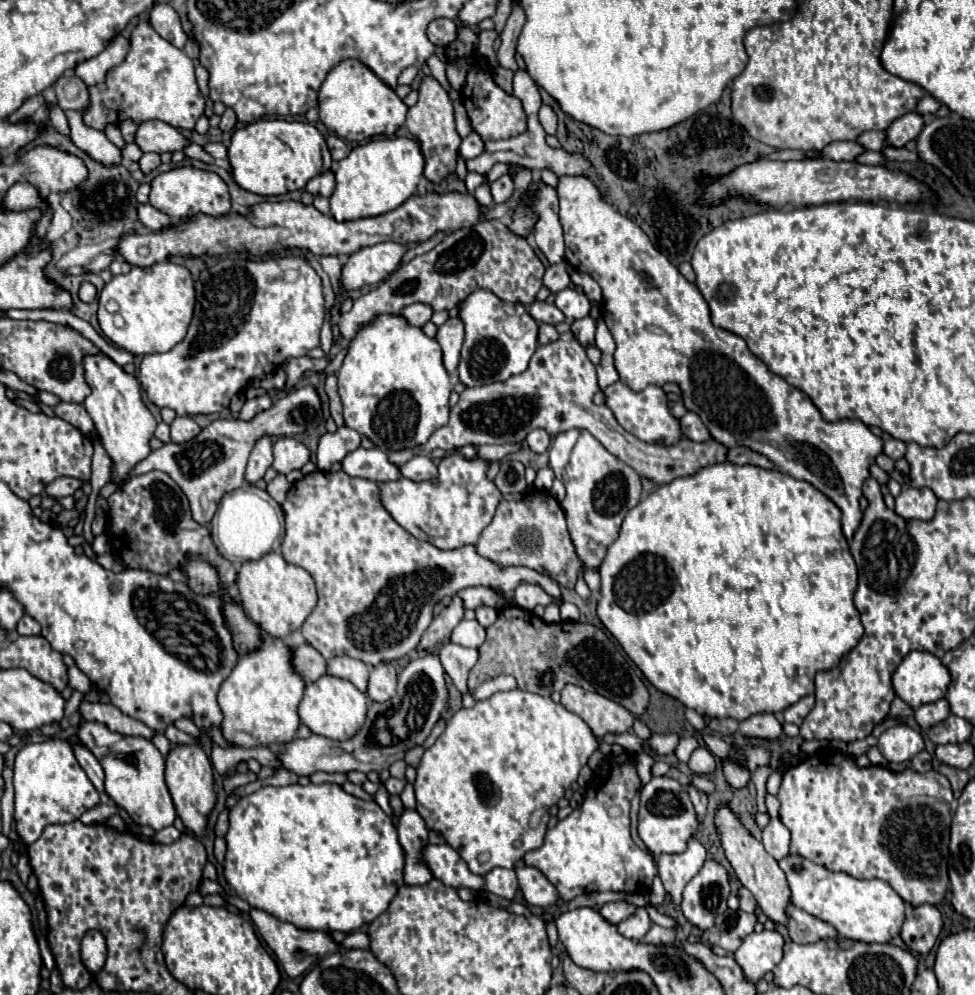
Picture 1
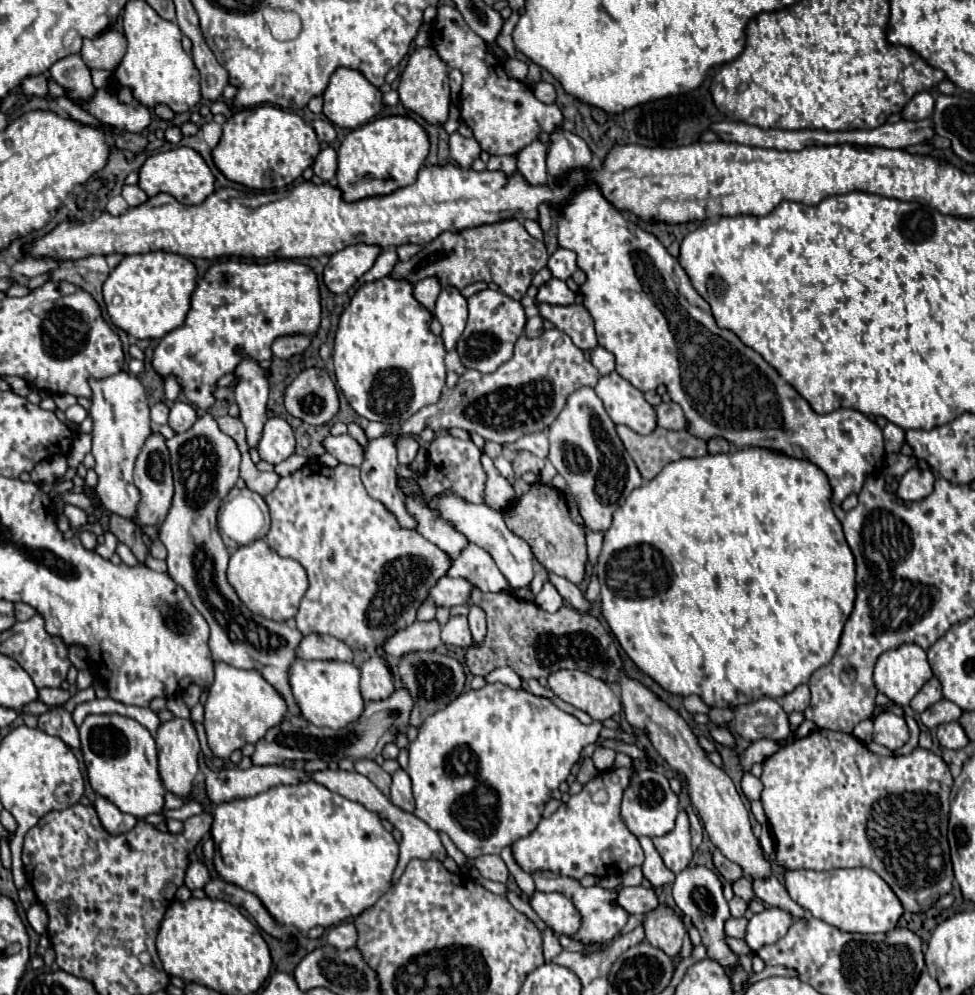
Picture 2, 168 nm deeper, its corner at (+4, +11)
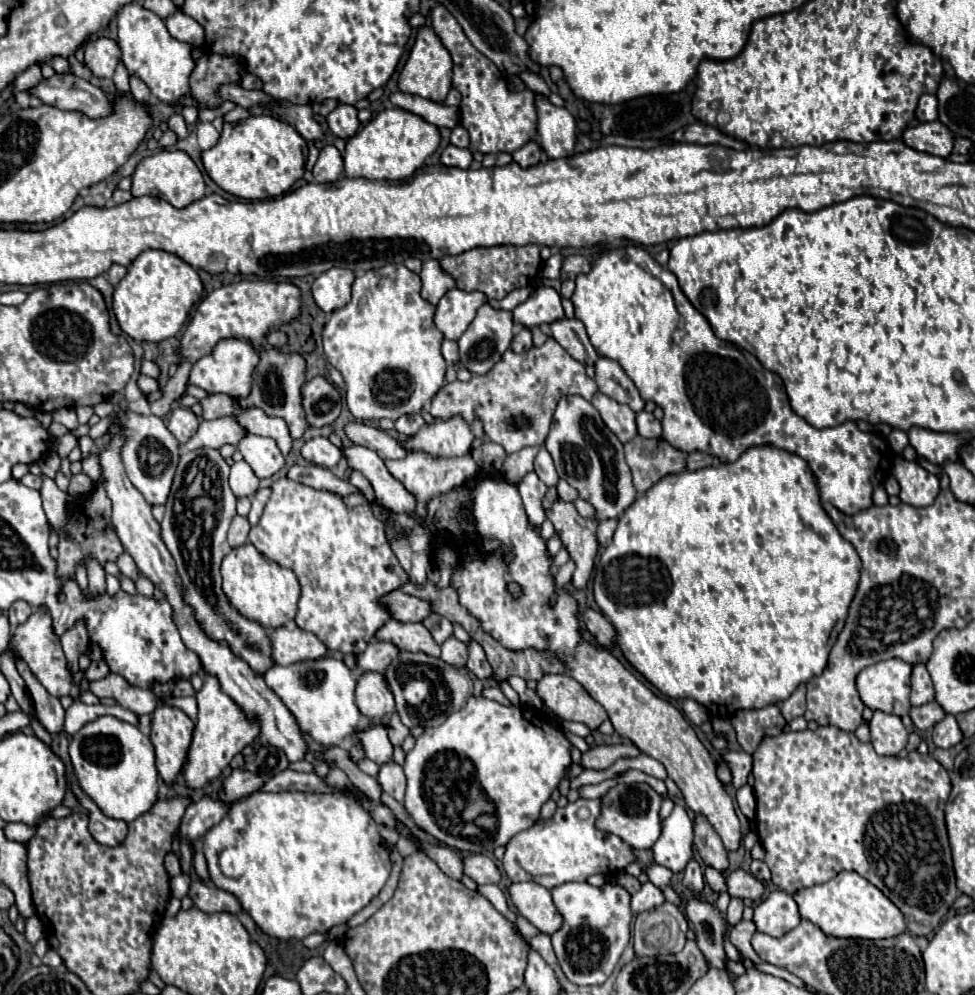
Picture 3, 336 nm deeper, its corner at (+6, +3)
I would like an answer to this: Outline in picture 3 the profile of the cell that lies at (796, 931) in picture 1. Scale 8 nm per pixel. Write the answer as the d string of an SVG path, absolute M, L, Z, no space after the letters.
M734 869L726 875L726 891L730 897L758 901L764 895L764 885L748 871Z

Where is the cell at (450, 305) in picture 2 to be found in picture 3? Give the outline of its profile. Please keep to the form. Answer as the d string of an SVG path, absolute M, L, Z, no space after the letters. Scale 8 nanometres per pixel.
M452 289L440 299L436 307L434 323L444 333L446 339L456 341L476 317L478 307L484 303L488 303L488 297L480 291L468 293L462 289Z

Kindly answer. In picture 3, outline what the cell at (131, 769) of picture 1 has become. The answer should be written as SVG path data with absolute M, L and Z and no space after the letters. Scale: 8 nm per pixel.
M112 715L98 717L72 737L68 753L80 787L104 815L130 823L148 813L156 803L158 771L154 765L154 747L136 725Z

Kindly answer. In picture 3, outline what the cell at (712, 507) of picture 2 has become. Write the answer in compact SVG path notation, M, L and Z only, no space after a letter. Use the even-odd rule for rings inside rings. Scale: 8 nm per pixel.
M772 445L750 447L734 463L720 463L700 471L682 471L660 479L624 511L614 531L614 539L602 555L604 557L600 557L594 575L594 597L604 617L616 627L616 643L624 657L660 693L672 699L694 699L718 717L730 717L740 709L758 709L780 703L788 699L800 683L820 675L826 667L828 653L844 627L848 607L860 579L860 557L856 555L854 547L842 539L832 519L822 509L818 489L806 461ZM664 565L670 577L664 577ZM844 565L848 565L848 569L844 569Z

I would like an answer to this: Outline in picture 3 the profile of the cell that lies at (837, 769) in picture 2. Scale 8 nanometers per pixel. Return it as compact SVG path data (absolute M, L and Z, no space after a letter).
M832 725L818 727L816 731L784 731L776 737L764 737L756 753L752 755L752 775L754 775L754 795L756 795L756 831L760 837L760 843L766 851L764 863L772 871L772 883L780 887L786 893L796 893L802 887L812 887L818 883L826 883L834 879L840 871L856 871L864 879L868 879L872 885L876 885L906 917L908 931L912 935L930 935L942 921L942 917L950 911L952 903L958 897L956 889L956 877L952 871L952 857L950 857L950 845L948 845L948 835L946 835L946 825L944 825L944 805L950 795L950 779L946 769L932 759L930 755L922 755L918 751L910 751L906 757L882 757L872 749L872 743L862 743L858 737L848 731L844 733L842 729L836 729Z

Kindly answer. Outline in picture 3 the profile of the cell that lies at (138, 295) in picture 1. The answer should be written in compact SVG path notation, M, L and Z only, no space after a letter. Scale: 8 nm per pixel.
M148 249L128 267L126 277L114 289L114 313L118 325L136 341L162 341L174 337L188 319L188 313L202 297L202 281L194 267L180 257Z

